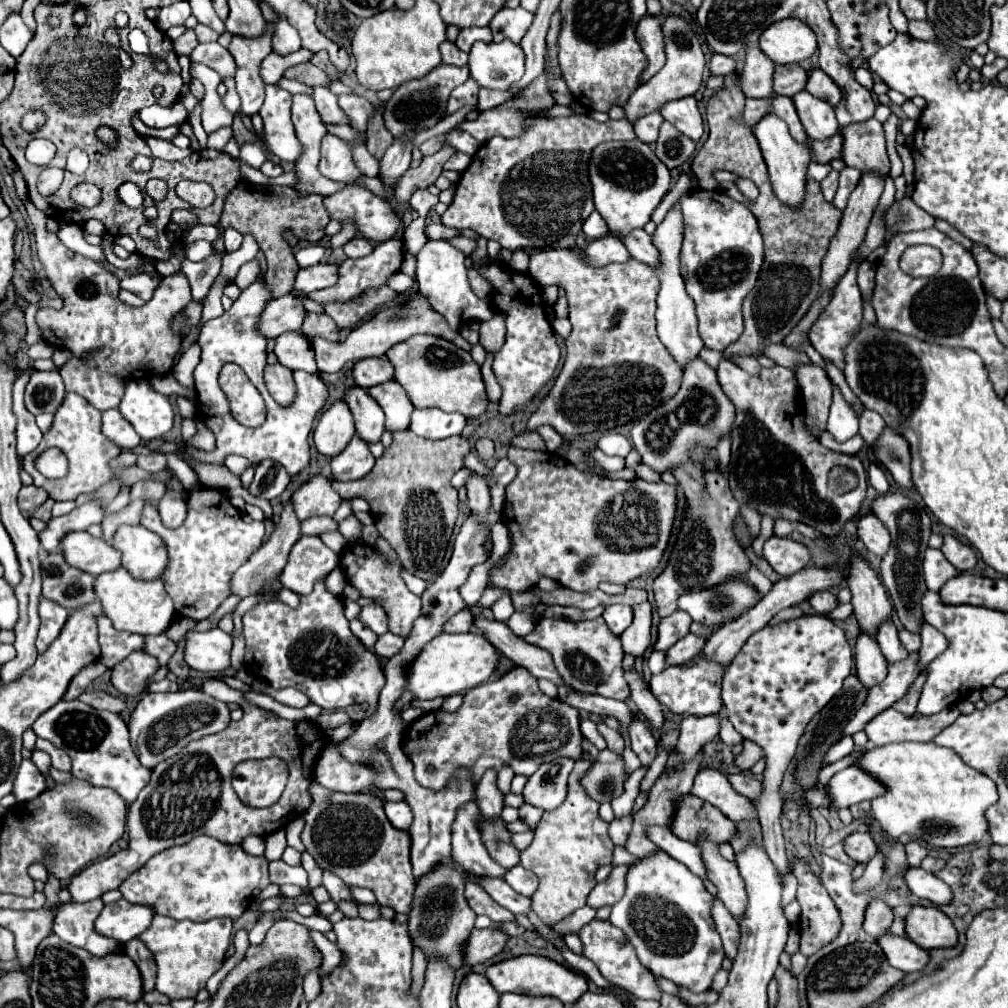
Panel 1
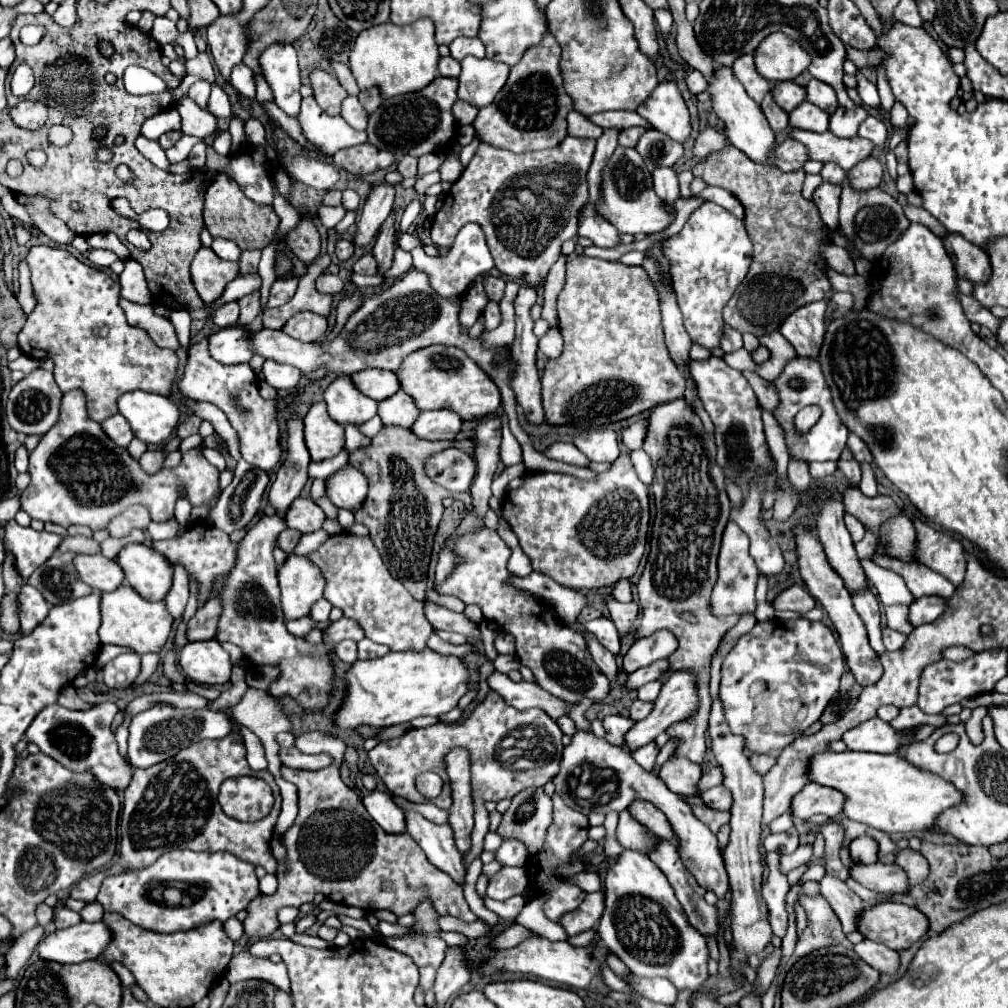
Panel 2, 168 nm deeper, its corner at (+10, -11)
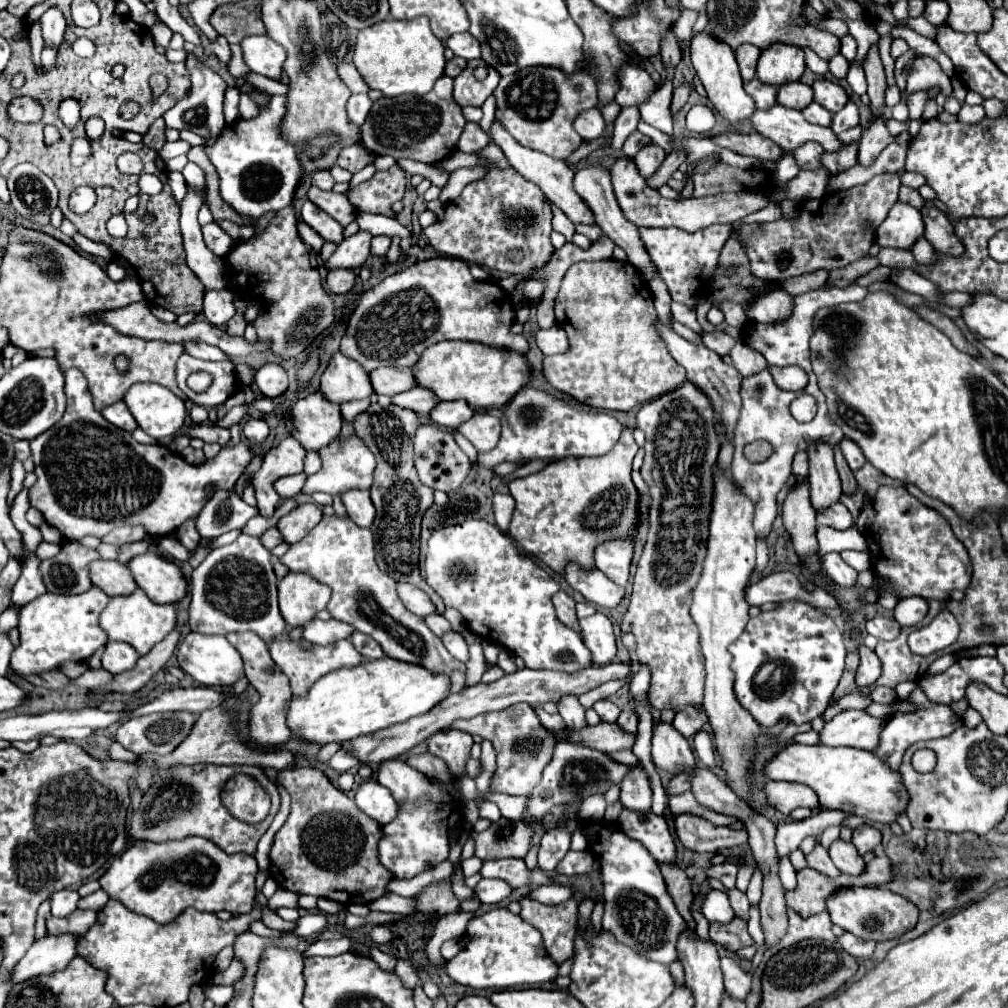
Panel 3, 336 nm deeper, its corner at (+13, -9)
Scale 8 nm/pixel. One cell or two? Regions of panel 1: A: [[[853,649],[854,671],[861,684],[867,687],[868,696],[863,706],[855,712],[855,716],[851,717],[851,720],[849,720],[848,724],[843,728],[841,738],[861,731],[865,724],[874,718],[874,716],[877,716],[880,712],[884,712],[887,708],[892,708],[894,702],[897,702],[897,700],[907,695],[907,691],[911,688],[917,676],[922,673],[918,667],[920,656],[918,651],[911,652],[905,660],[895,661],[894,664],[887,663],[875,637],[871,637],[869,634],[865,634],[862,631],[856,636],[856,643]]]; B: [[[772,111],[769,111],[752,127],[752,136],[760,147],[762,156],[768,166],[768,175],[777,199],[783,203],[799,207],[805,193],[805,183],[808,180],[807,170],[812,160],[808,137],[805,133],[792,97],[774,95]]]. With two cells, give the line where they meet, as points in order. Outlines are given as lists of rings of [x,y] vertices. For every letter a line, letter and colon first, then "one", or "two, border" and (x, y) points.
A: two, border (889, 663), (886, 676), (879, 683), (867, 688)
B: two, border (772, 111), (786, 124), (793, 138), (807, 144)

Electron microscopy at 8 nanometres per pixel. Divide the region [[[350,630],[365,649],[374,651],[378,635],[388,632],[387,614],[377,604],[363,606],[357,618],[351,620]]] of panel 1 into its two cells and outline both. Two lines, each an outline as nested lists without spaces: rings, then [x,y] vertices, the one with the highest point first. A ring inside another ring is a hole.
[[[377,604],[363,606],[356,619],[375,634],[381,635],[388,632],[387,614]]]
[[[351,620],[350,630],[353,635],[360,640],[363,647],[367,650],[374,651],[374,644],[377,641],[378,634],[372,632],[370,628],[364,627],[364,624],[360,623],[359,620]]]

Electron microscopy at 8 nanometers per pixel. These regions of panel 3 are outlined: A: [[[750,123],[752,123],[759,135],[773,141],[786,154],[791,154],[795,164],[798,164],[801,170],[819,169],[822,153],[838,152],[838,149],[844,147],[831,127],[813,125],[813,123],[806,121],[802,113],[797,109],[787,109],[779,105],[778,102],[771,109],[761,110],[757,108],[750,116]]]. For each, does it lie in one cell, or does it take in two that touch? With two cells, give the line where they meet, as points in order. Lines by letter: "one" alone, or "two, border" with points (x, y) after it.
A: two, border (825, 151), (815, 140), (808, 140), (800, 144), (791, 154)

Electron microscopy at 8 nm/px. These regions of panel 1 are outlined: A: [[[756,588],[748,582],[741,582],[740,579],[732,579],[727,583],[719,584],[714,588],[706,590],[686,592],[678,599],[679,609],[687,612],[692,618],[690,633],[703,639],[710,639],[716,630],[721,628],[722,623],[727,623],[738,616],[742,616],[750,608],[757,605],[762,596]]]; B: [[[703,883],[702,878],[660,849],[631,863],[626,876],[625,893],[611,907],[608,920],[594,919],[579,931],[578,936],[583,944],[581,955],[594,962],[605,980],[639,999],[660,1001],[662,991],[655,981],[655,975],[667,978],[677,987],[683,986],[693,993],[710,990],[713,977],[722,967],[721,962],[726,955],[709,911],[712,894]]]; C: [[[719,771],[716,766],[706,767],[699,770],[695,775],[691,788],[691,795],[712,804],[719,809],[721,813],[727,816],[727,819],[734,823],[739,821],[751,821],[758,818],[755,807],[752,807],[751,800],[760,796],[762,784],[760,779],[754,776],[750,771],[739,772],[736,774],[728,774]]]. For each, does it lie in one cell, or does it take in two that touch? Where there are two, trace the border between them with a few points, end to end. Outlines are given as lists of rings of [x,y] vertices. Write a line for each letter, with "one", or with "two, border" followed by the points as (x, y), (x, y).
A: two, border (693, 622), (696, 620), (705, 624), (718, 622), (720, 624)
B: two, border (607, 920), (624, 933), (638, 960), (654, 975)
C: two, border (727, 776), (726, 780), (728, 783), (741, 795), (746, 796), (750, 800)

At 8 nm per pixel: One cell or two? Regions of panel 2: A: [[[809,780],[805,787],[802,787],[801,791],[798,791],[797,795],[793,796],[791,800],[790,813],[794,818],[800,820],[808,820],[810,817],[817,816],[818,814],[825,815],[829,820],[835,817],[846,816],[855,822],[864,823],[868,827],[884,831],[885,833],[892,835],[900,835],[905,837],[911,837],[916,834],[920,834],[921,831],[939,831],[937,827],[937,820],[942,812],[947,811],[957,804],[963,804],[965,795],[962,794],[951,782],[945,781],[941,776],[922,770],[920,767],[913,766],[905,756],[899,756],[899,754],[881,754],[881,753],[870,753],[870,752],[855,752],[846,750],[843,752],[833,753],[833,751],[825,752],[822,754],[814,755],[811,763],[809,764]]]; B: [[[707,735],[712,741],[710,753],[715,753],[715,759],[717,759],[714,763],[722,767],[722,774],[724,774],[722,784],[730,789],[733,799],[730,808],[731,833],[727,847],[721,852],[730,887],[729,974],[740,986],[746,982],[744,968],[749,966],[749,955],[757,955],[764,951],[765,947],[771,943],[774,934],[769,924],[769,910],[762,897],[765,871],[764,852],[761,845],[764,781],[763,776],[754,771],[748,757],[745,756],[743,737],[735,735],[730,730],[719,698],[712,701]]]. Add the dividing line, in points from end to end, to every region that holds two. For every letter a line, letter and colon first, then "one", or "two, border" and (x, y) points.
A: two, border (810, 782), (830, 786), (845, 797), (841, 815)
B: one

